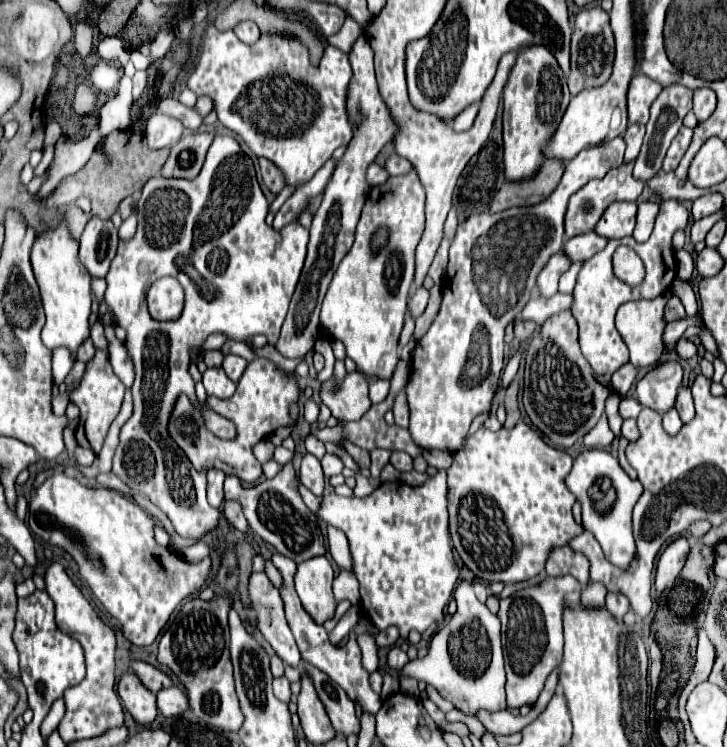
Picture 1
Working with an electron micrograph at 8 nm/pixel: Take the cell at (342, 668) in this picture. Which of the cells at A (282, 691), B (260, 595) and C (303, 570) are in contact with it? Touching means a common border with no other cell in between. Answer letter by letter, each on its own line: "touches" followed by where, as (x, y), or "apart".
A: apart
B: touches (289, 626)
C: touches (301, 602)

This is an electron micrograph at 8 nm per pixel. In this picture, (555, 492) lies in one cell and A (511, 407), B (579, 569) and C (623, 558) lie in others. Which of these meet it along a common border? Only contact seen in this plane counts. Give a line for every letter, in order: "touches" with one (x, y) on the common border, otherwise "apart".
A: touches (510, 427)
B: touches (548, 555)
C: touches (566, 484)

